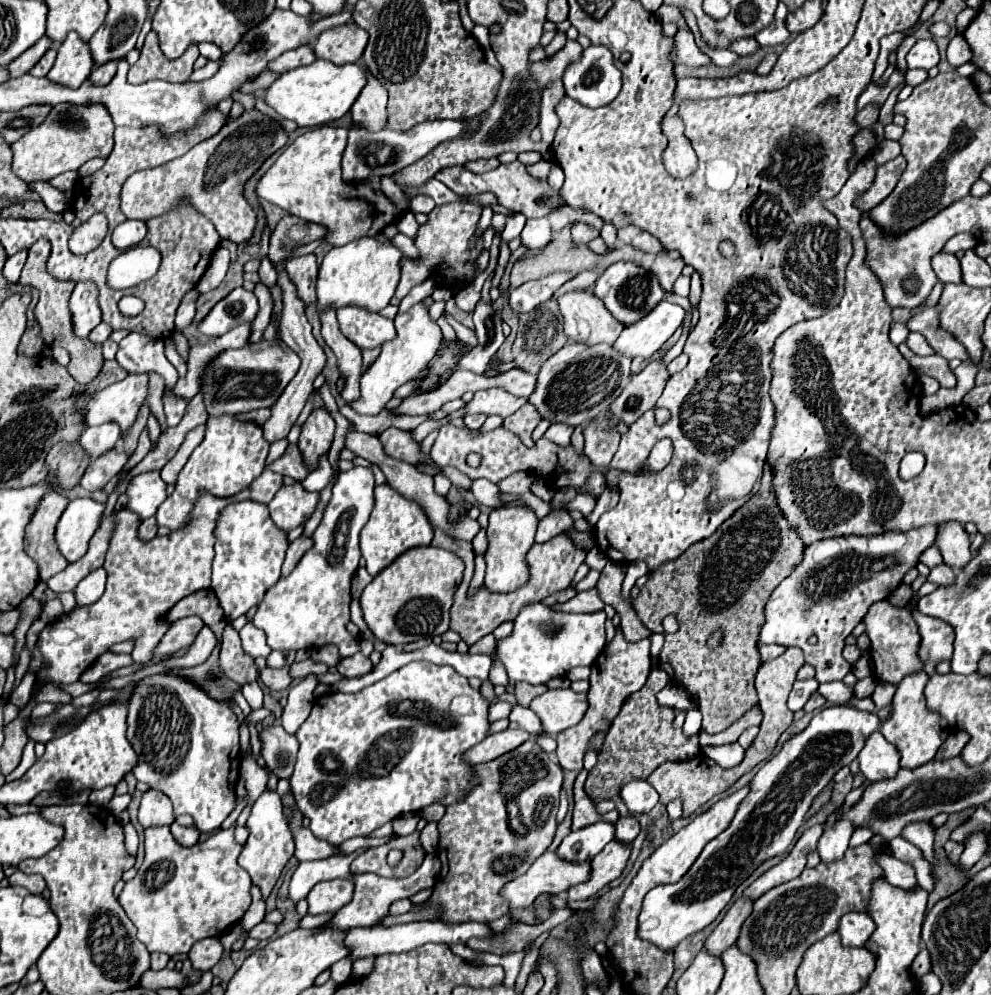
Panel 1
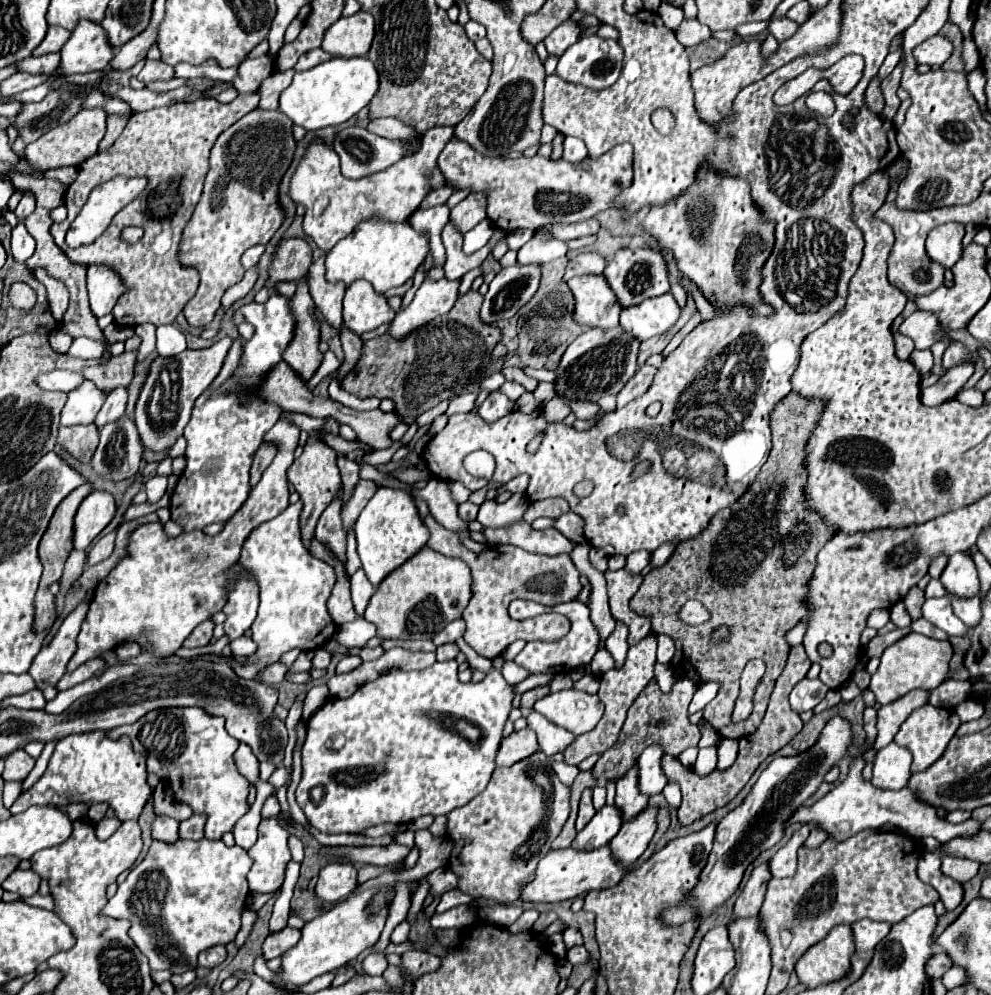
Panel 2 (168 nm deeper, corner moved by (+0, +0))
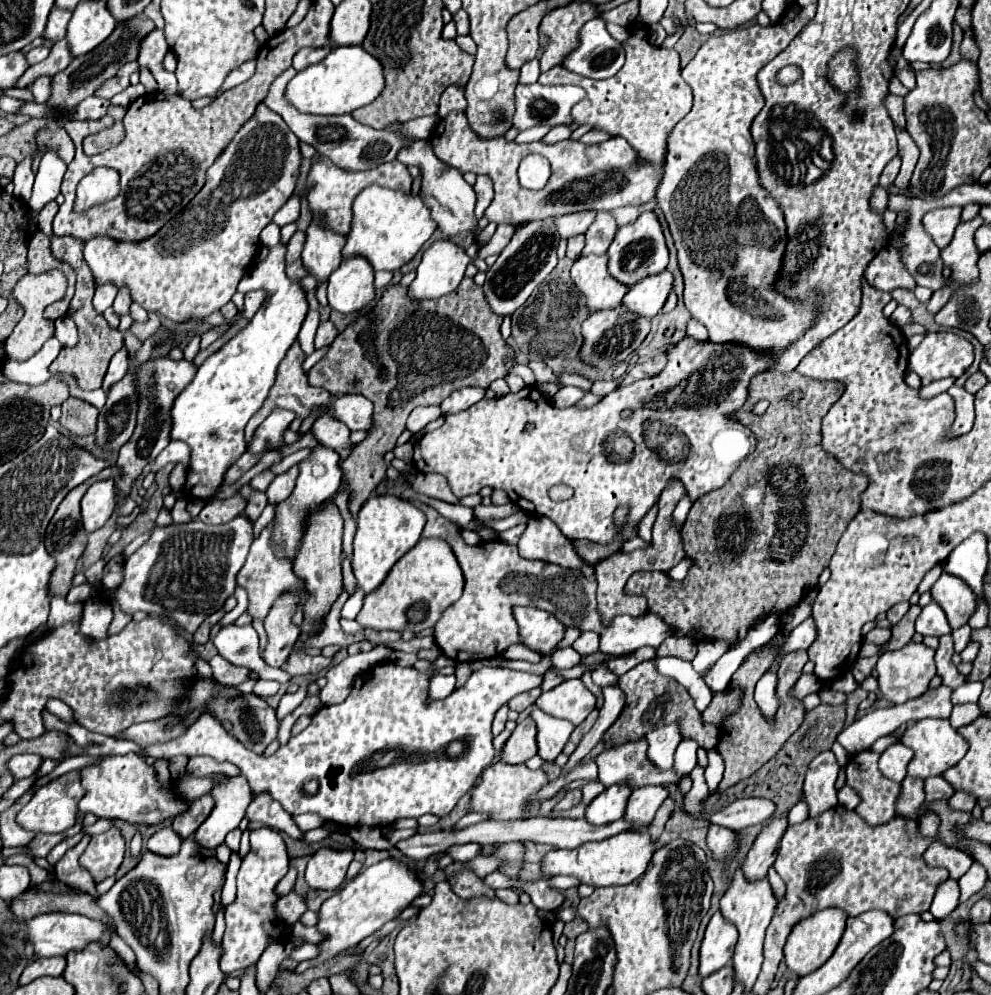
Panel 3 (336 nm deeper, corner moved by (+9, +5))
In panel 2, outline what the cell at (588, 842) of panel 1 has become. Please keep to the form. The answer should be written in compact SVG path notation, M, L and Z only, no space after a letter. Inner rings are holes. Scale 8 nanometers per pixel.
M602 806L596 816L586 824L582 832L576 834L574 838L574 848L590 850L590 848L600 848L608 844L620 830L622 826L622 812L618 806Z

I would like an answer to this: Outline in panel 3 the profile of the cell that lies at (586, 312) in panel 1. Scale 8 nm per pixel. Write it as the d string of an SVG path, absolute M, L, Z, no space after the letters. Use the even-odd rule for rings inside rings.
M587 255L587 257L579 257L573 267L571 267L571 279L577 285L577 289L581 291L581 295L585 297L587 309L593 311L601 311L601 309L613 309L621 303L623 295L627 293L627 287L617 283L609 273L607 273L607 255Z

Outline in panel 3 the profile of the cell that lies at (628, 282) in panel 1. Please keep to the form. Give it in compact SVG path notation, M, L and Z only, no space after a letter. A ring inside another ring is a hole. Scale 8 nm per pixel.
M647 211L647 213L639 215L639 219L635 223L619 227L607 255L609 255L609 263L607 263L609 275L627 287L633 287L635 283L639 283L641 279L645 279L649 275L657 275L657 273L665 271L669 251L667 251L665 237L663 237L663 231L661 231L661 225L659 225L655 213Z

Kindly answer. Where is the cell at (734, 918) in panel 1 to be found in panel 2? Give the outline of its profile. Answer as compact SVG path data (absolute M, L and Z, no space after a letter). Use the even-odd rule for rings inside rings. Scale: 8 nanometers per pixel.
M768 862L760 864L752 870L750 880L746 882L742 894L738 896L738 900L734 904L734 916L754 916L760 912L764 894L766 894L766 884L770 878L772 878L772 874L768 870Z

